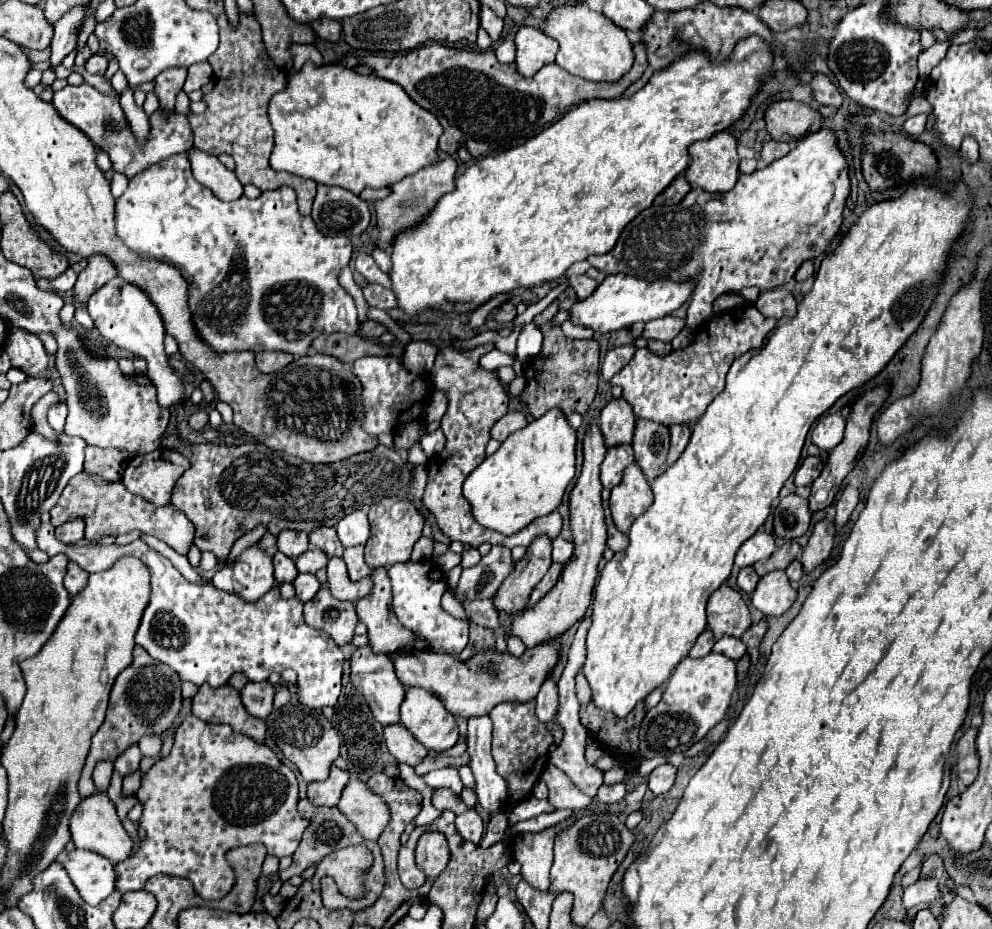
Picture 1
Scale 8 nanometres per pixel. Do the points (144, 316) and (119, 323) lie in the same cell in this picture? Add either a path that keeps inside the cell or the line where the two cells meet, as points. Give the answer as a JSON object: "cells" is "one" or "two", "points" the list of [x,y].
{"cells":"one","points":[[129,320]]}

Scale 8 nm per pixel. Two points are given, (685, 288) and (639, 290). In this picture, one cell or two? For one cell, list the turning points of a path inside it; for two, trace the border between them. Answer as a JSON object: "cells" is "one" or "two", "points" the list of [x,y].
{"cells":"one","points":[[671,304],[643,303]]}

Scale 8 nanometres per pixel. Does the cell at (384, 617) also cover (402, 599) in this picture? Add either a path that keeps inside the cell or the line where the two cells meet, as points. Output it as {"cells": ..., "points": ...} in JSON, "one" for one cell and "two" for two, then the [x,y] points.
{"cells":"two","points":[[386,568],[388,580],[390,580],[392,587],[392,610],[407,629],[410,629],[415,635],[418,635],[430,645],[430,650]]}

